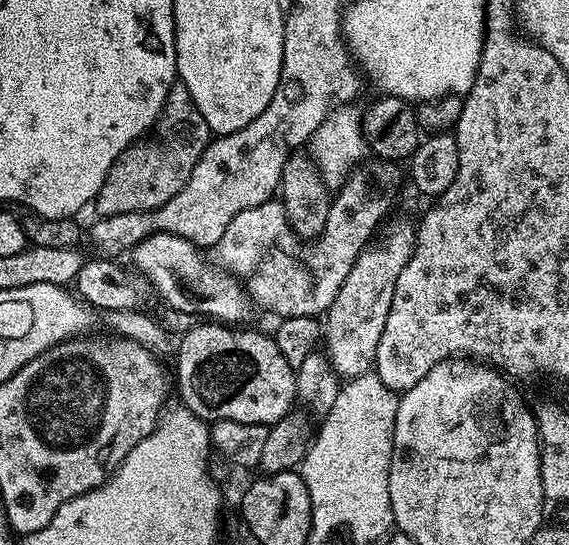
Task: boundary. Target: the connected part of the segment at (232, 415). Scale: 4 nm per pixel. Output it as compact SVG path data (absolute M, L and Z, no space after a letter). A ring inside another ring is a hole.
M195 323L177 342L176 393L182 396L181 404L202 421L235 421L269 427L295 408L296 370L280 355L280 347L269 332L257 333L246 328L250 327Z

